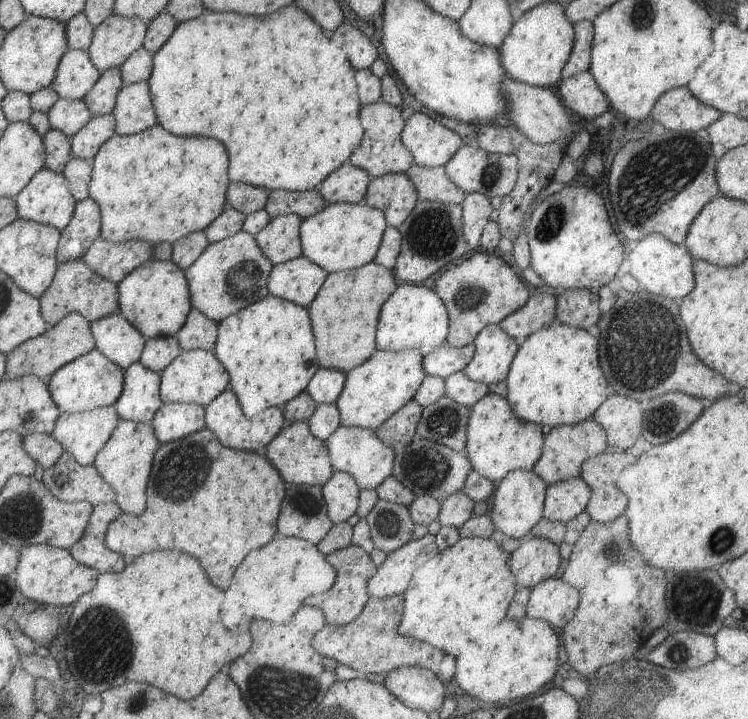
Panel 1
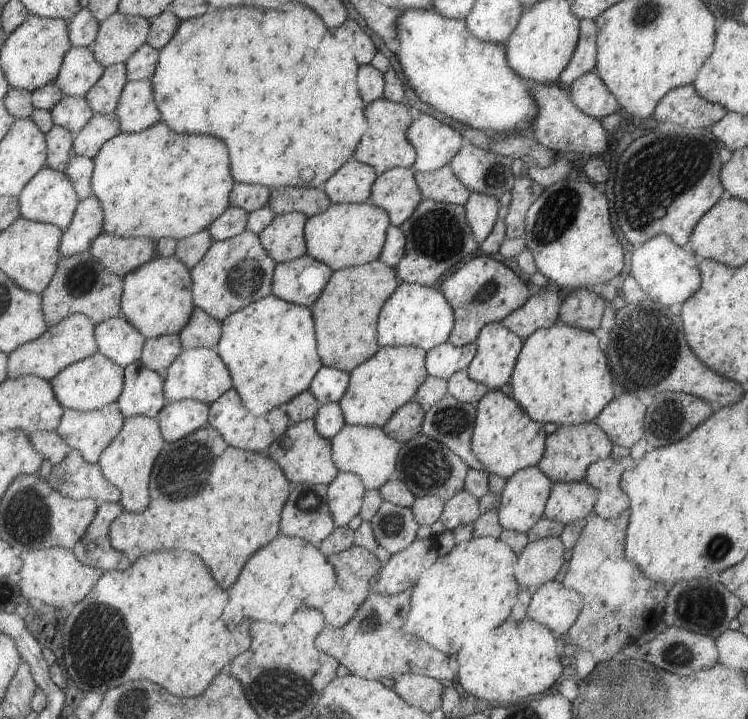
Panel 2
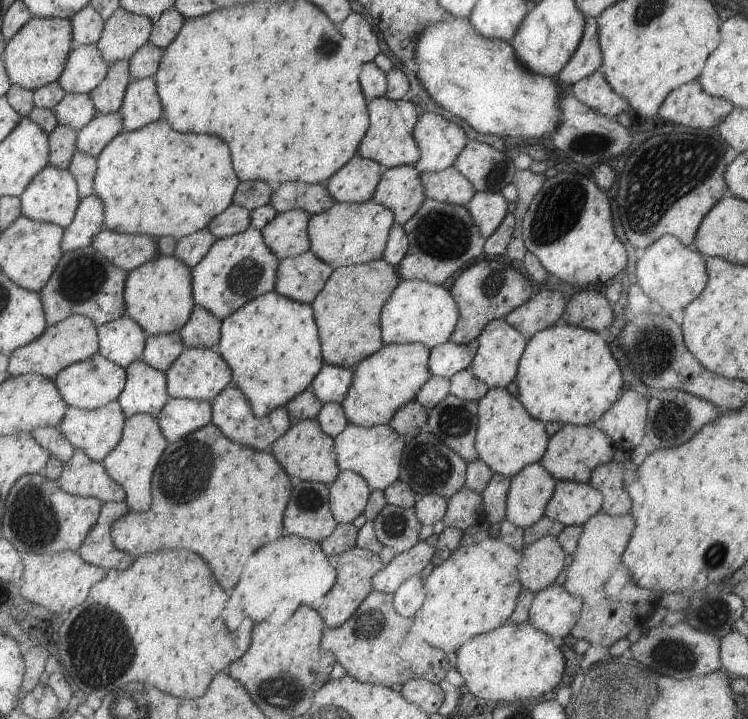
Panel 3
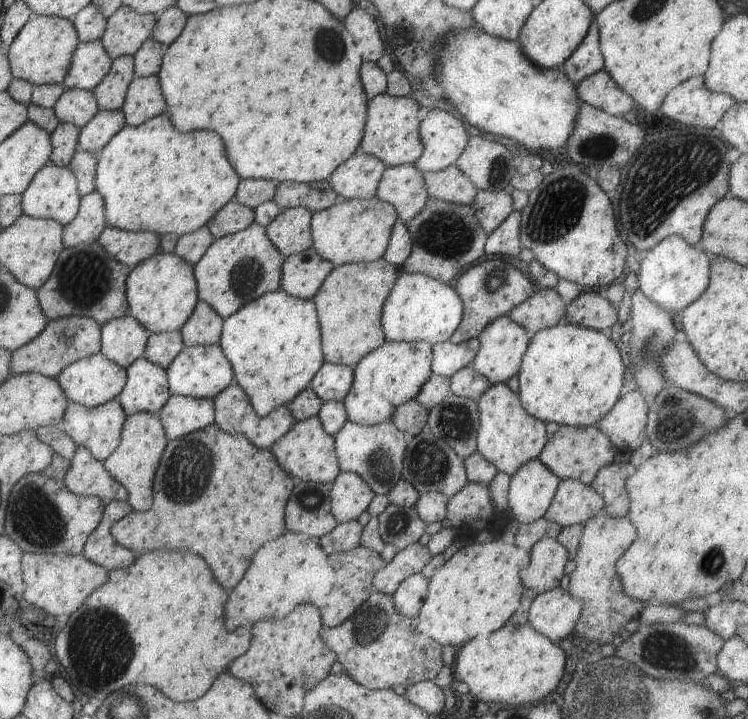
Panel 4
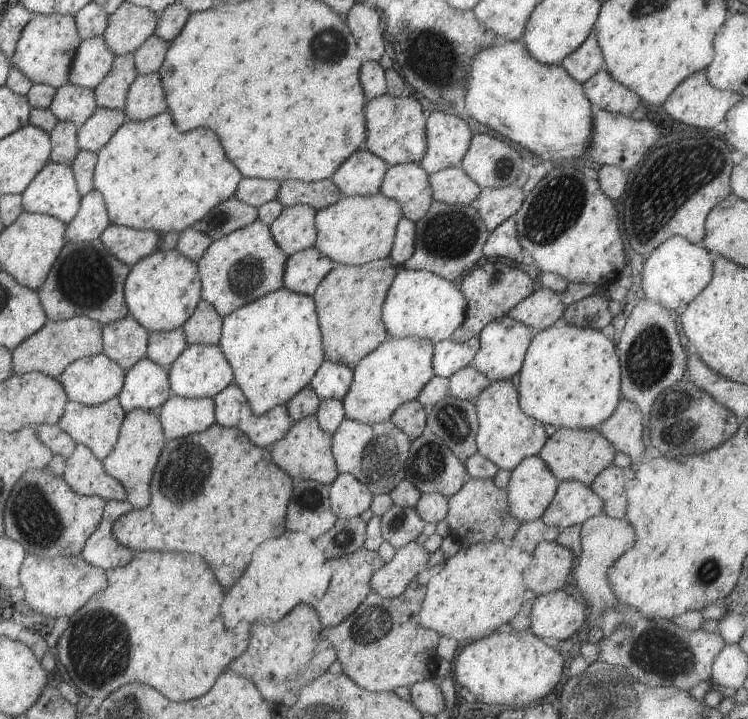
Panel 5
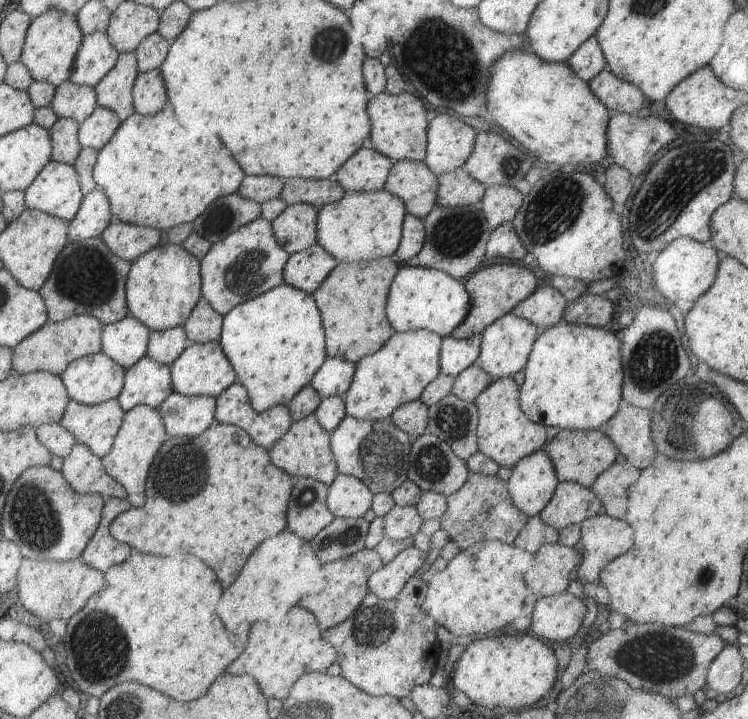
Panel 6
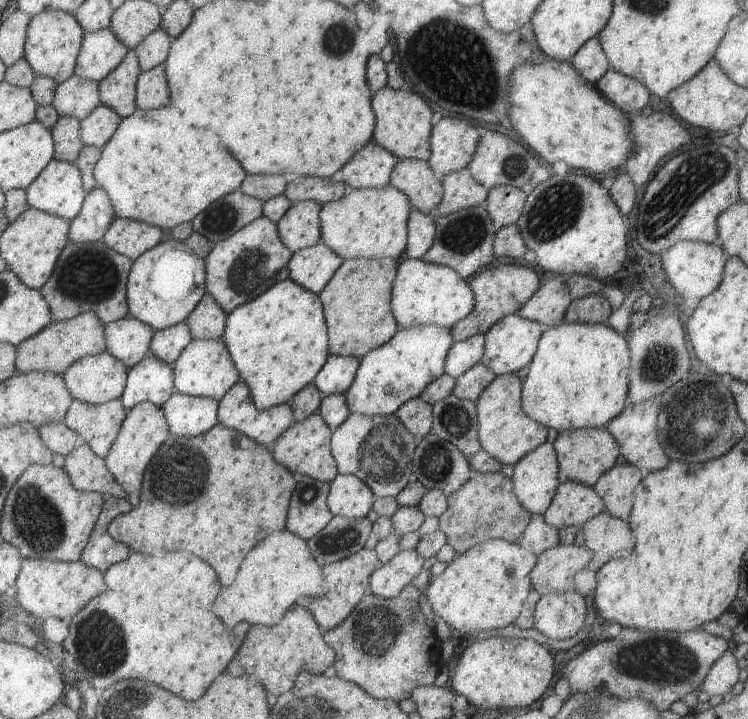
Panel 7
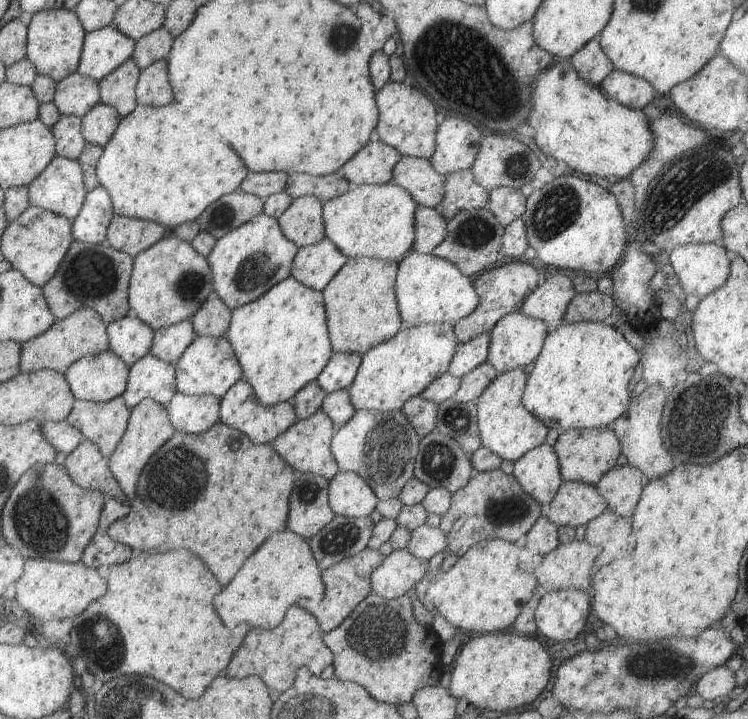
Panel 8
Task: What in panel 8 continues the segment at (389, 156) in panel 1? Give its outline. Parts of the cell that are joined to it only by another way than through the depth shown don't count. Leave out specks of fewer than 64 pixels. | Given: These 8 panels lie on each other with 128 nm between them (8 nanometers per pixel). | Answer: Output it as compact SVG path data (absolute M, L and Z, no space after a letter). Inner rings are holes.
M389 80L375 92L375 102L378 108L378 121L375 127L379 140L392 146L401 156L419 157L429 160L435 148L435 108L431 100L427 100L424 92L419 92L413 86L394 83Z

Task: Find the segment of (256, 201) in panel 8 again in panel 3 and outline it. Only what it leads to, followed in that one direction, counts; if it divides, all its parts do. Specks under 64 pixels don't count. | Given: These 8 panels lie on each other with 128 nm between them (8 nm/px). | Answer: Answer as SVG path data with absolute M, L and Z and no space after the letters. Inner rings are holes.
M231 203L221 214L214 216L206 226L215 239L236 235L250 226L250 212Z

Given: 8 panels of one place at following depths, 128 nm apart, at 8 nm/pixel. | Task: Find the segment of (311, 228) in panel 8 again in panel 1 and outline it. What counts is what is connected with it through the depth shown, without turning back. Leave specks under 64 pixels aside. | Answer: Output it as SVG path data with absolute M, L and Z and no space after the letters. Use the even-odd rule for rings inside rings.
M293 213L279 215L269 219L269 222L254 234L255 242L272 265L302 255L298 235L301 221L302 218Z

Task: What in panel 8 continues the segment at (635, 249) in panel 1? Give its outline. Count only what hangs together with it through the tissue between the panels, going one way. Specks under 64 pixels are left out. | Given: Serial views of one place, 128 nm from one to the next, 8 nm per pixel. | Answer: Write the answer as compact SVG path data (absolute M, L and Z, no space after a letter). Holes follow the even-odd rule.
M687 243L674 246L668 252L671 268L685 295L695 294L702 298L717 290L725 282L729 274L730 263L725 250L725 247L718 247L714 243Z

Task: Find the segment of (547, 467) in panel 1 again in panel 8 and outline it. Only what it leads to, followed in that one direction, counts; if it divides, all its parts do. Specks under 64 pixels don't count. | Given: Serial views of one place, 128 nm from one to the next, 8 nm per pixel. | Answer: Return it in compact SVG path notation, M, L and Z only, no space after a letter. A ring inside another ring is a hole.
M608 426L561 431L552 447L558 456L559 472L562 481L581 481L594 487L602 474L616 466L615 460L621 454L618 438Z

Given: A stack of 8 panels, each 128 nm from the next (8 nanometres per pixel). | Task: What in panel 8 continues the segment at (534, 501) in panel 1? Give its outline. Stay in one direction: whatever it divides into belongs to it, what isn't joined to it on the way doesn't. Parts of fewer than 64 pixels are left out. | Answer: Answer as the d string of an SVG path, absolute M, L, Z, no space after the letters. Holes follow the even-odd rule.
M547 443L535 446L514 460L512 475L523 492L541 506L540 516L546 516L551 499L563 482L560 477L558 456Z

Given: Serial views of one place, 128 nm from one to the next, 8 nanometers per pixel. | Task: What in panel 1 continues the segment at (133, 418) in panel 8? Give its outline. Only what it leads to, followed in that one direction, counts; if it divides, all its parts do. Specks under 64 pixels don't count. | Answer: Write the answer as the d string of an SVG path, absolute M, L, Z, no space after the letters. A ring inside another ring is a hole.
M120 419L101 450L94 456L93 466L101 478L113 488L116 494L115 503L123 513L137 516L145 510L145 490L157 447L157 438L149 423Z

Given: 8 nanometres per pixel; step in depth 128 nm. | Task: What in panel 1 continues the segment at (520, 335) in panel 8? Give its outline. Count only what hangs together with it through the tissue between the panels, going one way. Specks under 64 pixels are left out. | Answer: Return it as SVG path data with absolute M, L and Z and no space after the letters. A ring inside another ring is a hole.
M497 325L484 326L473 339L474 355L462 368L470 381L486 385L506 380L518 346Z

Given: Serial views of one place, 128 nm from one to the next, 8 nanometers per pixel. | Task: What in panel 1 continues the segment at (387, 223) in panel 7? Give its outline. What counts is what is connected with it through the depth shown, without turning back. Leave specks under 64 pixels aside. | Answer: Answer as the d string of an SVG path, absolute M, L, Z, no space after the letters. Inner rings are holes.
M365 202L327 204L321 212L303 219L299 225L302 255L326 273L360 267L370 263L377 254L386 225L381 210L367 206Z

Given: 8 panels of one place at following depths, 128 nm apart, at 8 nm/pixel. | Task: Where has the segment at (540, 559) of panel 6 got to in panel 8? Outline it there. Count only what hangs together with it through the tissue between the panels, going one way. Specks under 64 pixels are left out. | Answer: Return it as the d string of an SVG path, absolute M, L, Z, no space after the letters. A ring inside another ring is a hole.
M584 540L561 544L542 556L533 576L546 592L556 590L582 590L589 584L591 572L596 568L600 547L588 545Z

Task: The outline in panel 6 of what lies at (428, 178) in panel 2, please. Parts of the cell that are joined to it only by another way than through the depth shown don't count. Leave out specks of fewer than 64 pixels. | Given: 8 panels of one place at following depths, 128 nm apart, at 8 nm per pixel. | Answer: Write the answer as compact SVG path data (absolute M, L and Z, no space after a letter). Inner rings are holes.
M464 166L441 173L436 178L439 184L436 205L441 207L457 208L473 205L481 201L484 196L486 187L470 177Z

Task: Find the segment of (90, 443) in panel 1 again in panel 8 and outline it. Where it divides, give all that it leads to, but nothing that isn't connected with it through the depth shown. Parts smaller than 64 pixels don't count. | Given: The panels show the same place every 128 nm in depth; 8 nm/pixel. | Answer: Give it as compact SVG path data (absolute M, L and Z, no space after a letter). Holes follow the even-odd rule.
M121 395L104 403L74 399L66 421L85 439L93 441L101 456L109 458L124 433L130 408Z

